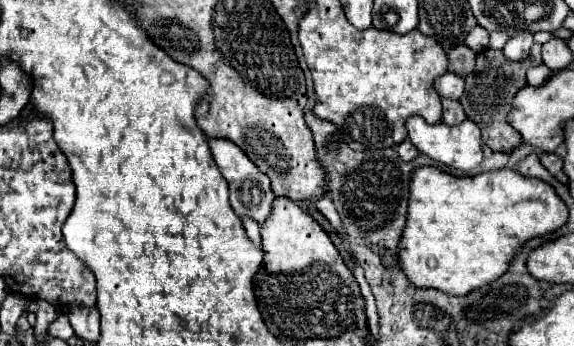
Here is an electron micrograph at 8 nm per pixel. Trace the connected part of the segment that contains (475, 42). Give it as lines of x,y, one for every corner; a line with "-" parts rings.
478,25
466,37
466,45
476,53
482,53
482,49
488,49
488,43
490,43
490,33

